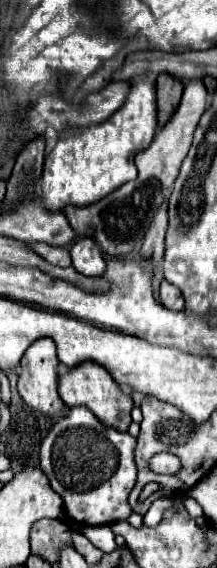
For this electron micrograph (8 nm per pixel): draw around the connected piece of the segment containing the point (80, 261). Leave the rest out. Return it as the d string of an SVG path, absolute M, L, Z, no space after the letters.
M79 237L71 247L71 259L75 271L87 277L99 277L105 271L103 253L99 255L99 245L91 237Z

